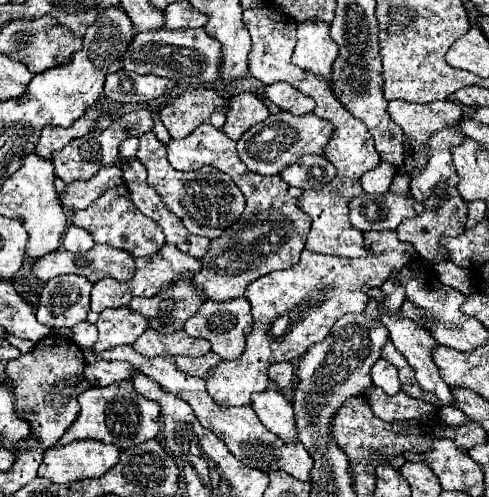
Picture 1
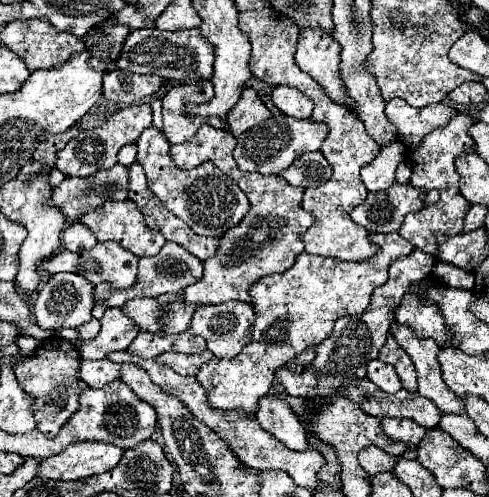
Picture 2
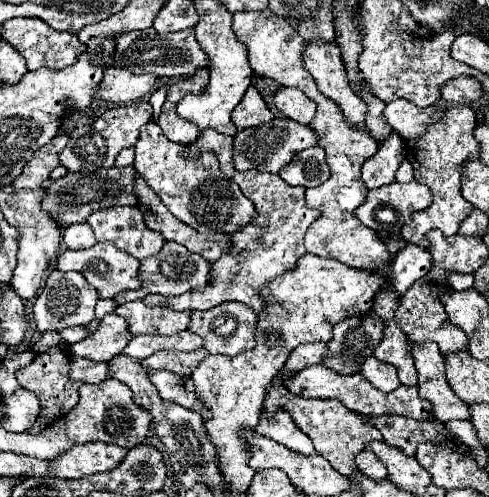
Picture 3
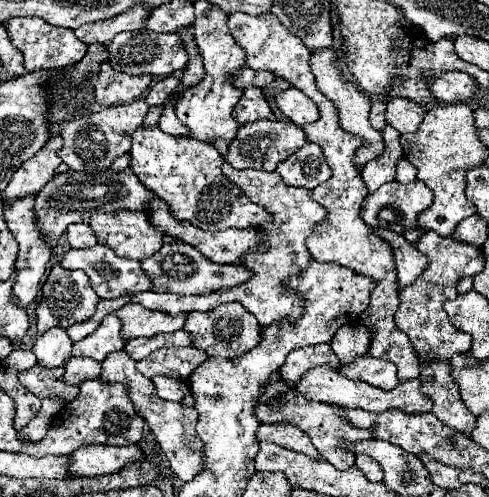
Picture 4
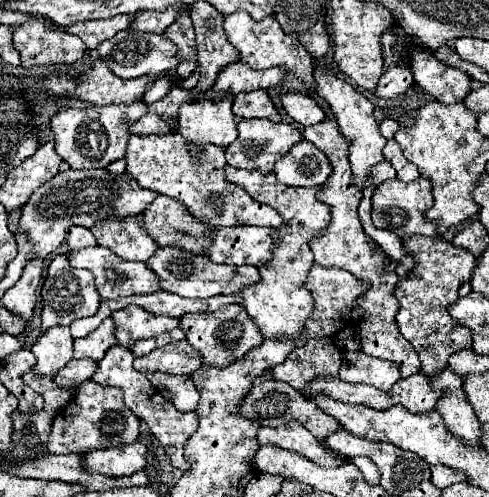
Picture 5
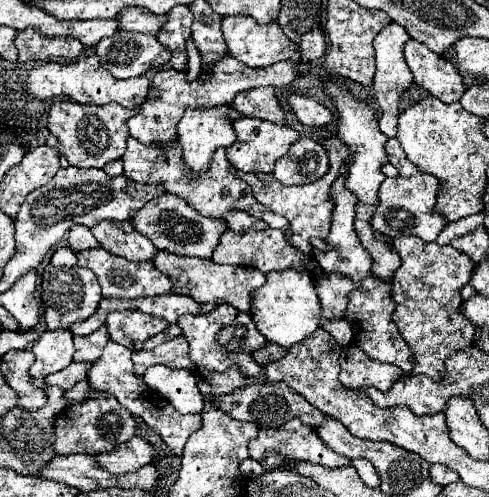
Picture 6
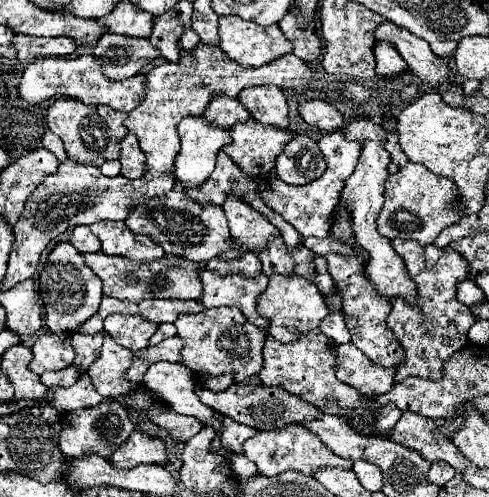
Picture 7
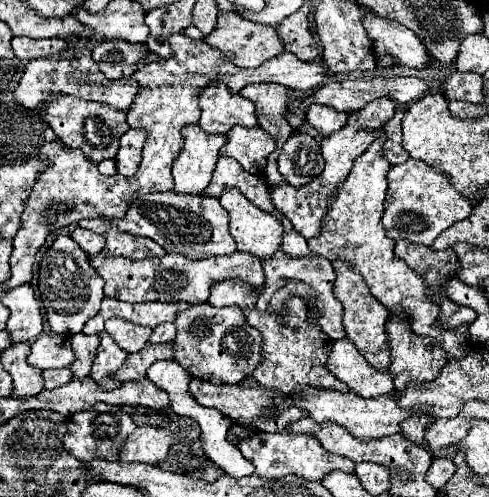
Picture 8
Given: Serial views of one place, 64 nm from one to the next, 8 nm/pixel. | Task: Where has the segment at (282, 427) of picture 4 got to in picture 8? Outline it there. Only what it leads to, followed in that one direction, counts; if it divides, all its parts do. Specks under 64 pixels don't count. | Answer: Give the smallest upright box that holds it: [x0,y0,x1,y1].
[238,432,354,480]

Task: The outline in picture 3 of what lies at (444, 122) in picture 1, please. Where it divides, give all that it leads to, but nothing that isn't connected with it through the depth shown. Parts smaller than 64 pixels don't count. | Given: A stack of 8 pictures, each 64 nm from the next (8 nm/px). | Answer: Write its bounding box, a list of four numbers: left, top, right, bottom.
[384,98,446,140]

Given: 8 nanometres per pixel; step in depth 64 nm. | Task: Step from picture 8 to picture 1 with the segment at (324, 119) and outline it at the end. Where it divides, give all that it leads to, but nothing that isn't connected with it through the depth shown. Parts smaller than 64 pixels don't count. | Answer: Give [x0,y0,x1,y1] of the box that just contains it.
[266,82,314,114]

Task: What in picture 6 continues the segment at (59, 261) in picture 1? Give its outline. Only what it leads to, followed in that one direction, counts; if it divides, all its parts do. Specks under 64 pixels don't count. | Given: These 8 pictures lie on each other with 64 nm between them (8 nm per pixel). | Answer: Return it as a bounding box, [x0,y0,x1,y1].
[76,248,176,298]

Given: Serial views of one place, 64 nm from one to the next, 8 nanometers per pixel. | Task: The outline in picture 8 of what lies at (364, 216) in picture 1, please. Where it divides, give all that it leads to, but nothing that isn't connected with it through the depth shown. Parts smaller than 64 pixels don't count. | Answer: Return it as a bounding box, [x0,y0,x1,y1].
[380,158,472,246]

